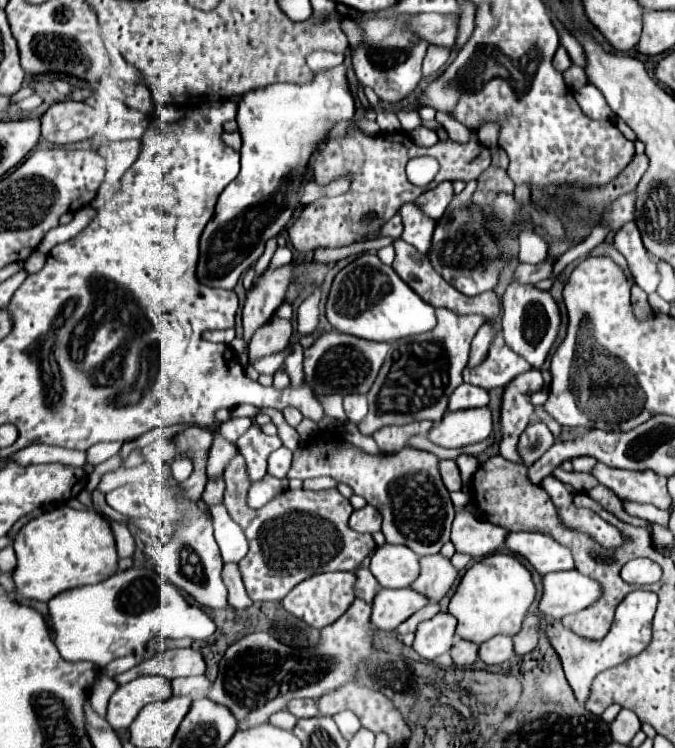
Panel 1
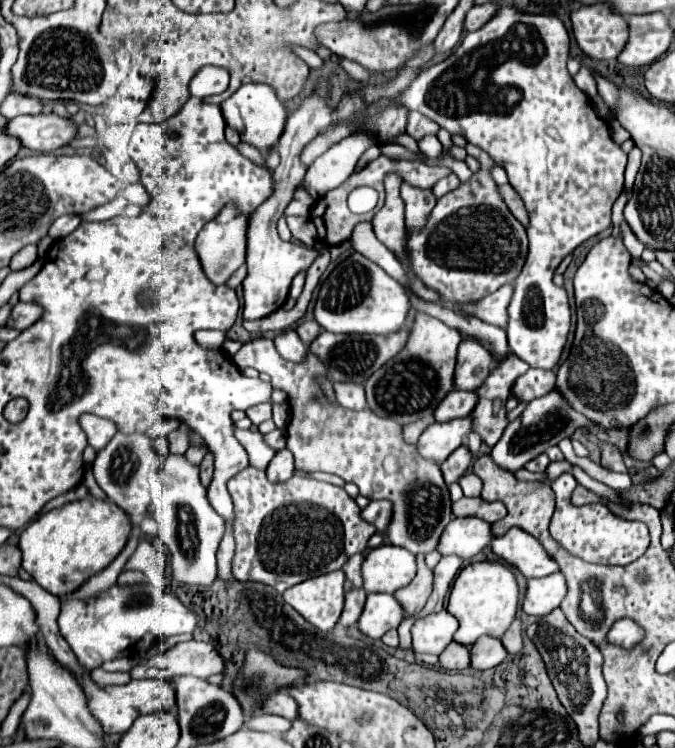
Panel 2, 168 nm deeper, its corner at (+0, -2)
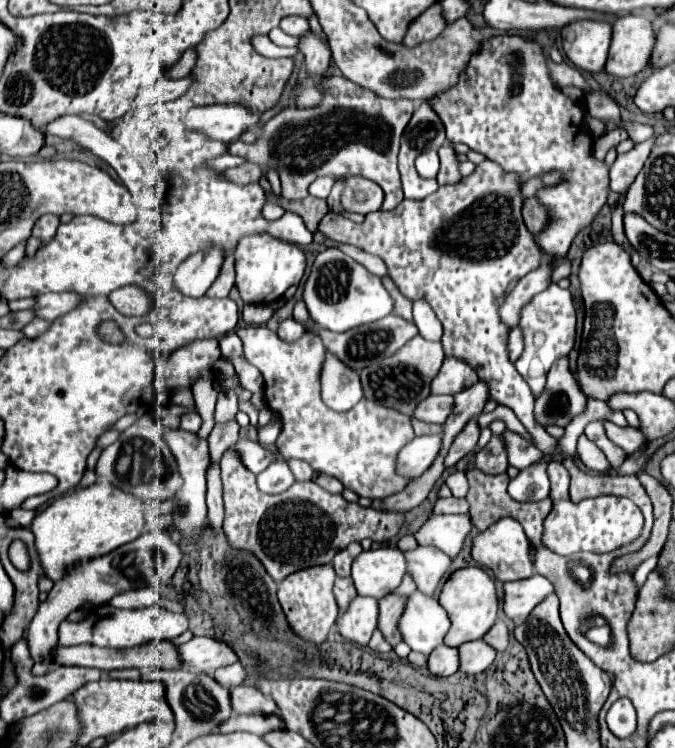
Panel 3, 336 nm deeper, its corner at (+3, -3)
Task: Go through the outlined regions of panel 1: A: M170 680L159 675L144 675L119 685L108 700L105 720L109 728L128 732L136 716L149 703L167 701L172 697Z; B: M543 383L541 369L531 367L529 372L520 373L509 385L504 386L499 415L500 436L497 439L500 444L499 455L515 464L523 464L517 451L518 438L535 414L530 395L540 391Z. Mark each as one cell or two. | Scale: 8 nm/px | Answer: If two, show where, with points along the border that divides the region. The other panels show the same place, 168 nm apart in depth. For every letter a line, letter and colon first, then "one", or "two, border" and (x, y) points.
A: one
B: one

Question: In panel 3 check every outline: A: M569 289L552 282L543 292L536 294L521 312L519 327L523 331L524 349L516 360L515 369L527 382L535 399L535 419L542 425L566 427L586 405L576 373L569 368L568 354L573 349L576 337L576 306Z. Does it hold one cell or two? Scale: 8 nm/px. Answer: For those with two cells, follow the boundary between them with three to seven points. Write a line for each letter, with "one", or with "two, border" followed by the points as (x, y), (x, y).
A: two, border (567, 355), (560, 356), (550, 366), (546, 374), (544, 387), (536, 399)

